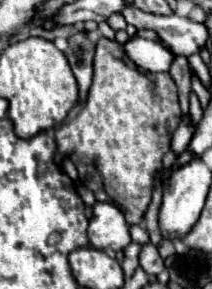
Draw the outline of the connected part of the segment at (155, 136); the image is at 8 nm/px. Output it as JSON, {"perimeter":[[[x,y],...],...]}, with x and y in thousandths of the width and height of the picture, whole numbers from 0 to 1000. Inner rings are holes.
{"perimeter":[[[500,131],[453,145],[443,270],[415,346],[330,422],[264,450],[264,498],[274,526],[321,547],[377,540],[340,561],[368,581],[387,637],[443,664],[462,699],[491,699],[519,678],[538,706],[604,734],[585,740],[604,775],[660,775],[717,692],[726,609],[764,581],[764,540],[802,512],[811,457],[792,422],[821,422],[821,443],[840,443],[849,367],[830,298],[792,256],[755,256],[745,318],[736,291],[679,263],[679,249],[538,194],[538,166],[557,166],[557,145]]]}

